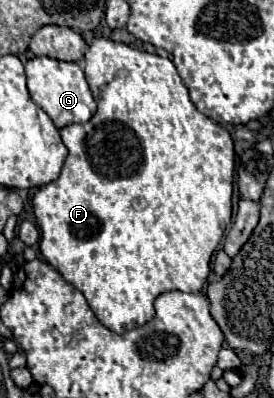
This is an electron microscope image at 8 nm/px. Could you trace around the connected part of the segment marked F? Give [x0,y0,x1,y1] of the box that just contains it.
[35,38,235,334]

